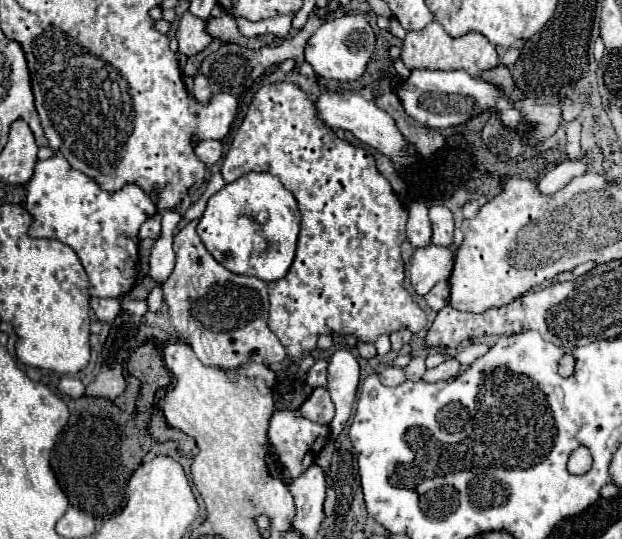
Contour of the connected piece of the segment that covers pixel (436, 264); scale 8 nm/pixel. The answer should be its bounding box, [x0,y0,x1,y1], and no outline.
[410,229,463,296]

